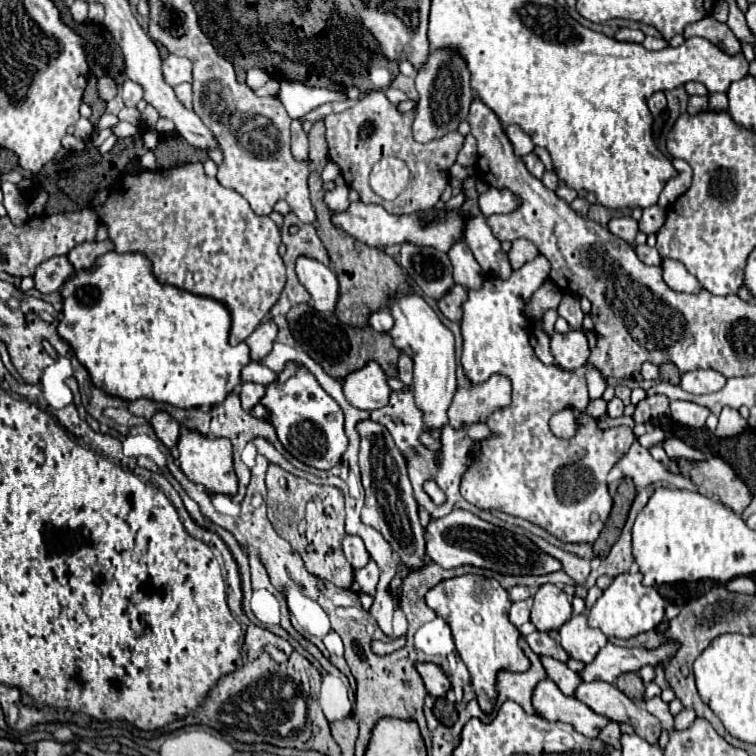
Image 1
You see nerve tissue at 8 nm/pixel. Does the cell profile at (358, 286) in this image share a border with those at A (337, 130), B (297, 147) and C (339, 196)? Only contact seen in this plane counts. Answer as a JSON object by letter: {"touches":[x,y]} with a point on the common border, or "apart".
{"A":{"touches":[325,140]},"B":{"touches":[307,147]},"C":{"touches":[325,203]}}

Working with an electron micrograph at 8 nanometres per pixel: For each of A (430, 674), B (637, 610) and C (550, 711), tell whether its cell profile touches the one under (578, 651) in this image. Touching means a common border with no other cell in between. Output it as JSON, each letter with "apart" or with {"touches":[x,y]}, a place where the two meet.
{"A":"apart","B":{"touches":[596,627]},"C":"apart"}

